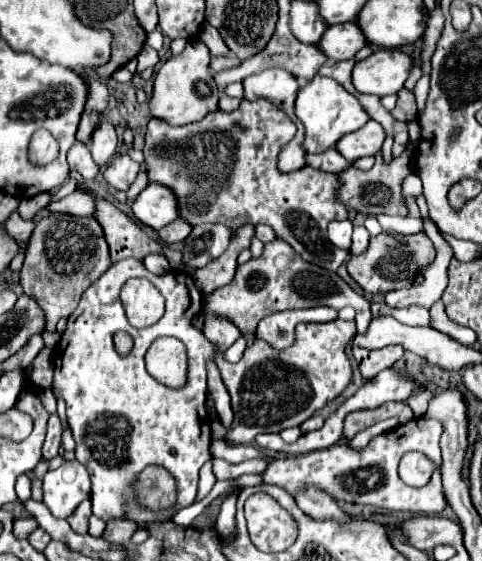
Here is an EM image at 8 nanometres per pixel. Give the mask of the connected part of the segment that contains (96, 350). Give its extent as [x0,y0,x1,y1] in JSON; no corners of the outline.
[53,259,213,543]

